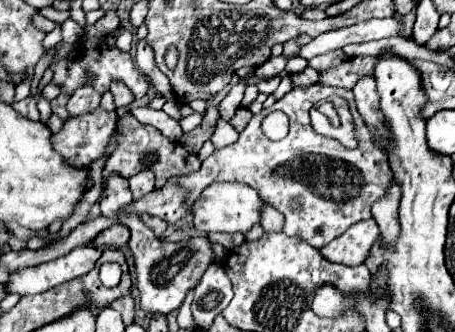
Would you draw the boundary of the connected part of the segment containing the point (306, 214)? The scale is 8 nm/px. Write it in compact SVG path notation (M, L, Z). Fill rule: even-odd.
M315 83L307 89L291 89L283 99L275 101L269 109L263 109L259 115L255 115L245 131L241 131L237 143L215 151L203 161L197 173L181 177L181 185L177 185L177 181L169 181L165 189L155 189L141 201L135 201L129 209L137 215L149 213L165 219L167 223L175 223L191 211L193 201L213 181L241 181L251 185L265 203L273 205L279 213L283 213L283 231L289 237L303 239L311 247L321 249L323 245L345 233L347 227L351 227L353 223L369 219L373 201L381 197L385 189L389 189L391 179L393 175L387 155L383 155L383 151L375 145L367 125L363 125L361 115L355 107L353 93L347 89L323 87ZM331 95L339 95L349 101L353 123L355 127L359 127L359 147L353 151L345 149L333 139L317 135L311 129L309 109L317 101L323 101ZM271 111L283 111L289 117L289 135L281 141L271 141L261 131L261 121Z

